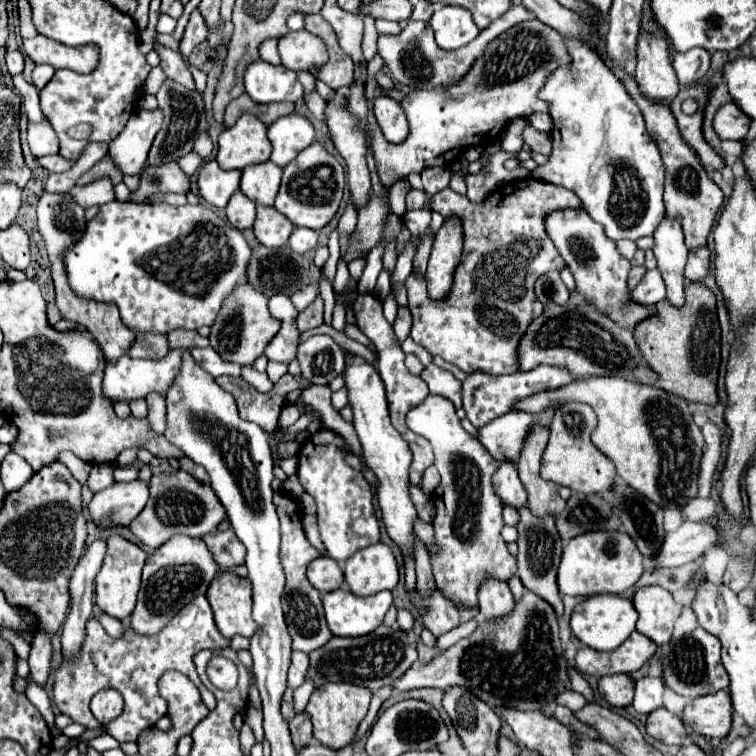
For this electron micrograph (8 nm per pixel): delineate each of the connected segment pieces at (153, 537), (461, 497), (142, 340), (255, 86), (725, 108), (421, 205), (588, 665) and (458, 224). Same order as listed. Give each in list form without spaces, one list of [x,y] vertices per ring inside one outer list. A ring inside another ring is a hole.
[[[178,471],[172,477],[152,475],[150,479],[150,501],[142,513],[130,523],[132,533],[150,549],[158,549],[170,537],[182,533],[188,537],[204,537],[226,519],[226,509],[216,497],[214,489],[206,483],[196,481],[186,471]]]
[[[428,395],[422,405],[414,407],[406,415],[406,423],[414,433],[426,437],[432,443],[434,457],[436,457],[434,465],[438,467],[438,471],[442,475],[440,485],[430,495],[436,505],[434,537],[440,547],[440,551],[434,557],[430,557],[438,591],[460,609],[478,609],[478,589],[480,589],[482,581],[486,577],[498,577],[500,581],[510,581],[510,577],[516,571],[516,557],[510,555],[506,541],[500,535],[500,531],[504,527],[504,521],[502,521],[504,507],[492,489],[492,475],[498,469],[498,461],[494,461],[494,457],[490,457],[490,453],[486,453],[486,449],[480,445],[478,439],[474,439],[472,435],[468,435],[462,429],[460,419],[456,417],[454,405],[450,405],[450,401],[446,401],[444,397]]]
[[[138,333],[128,355],[144,359],[162,359],[170,351],[168,339],[164,333]]]
[[[262,59],[252,61],[244,73],[244,87],[252,101],[274,103],[274,101],[298,101],[304,91],[298,75],[282,65],[270,65]]]
[[[736,103],[722,105],[714,117],[714,129],[720,135],[720,139],[742,141],[744,135],[748,133],[748,127],[750,117],[746,117]]]
[[[412,189],[406,197],[406,209],[424,209],[432,205],[432,197],[426,195],[424,191],[418,191],[418,189]]]
[[[634,631],[614,653],[598,653],[590,647],[582,647],[576,655],[576,667],[584,675],[598,677],[614,673],[632,673],[638,671],[654,653],[654,641]]]
[[[452,215],[438,229],[434,247],[432,247],[432,255],[428,261],[426,287],[428,287],[430,299],[440,301],[450,291],[452,279],[454,279],[454,269],[462,255],[462,243],[464,243],[462,221],[456,215]]]

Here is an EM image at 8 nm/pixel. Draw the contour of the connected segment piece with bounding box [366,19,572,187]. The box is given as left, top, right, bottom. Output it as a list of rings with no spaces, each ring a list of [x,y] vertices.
[[[538,19],[518,23],[518,25],[510,27],[508,31],[504,31],[502,35],[498,35],[494,41],[490,41],[484,55],[474,61],[470,71],[460,81],[456,81],[448,87],[436,87],[436,89],[430,89],[430,91],[408,92],[401,101],[410,127],[408,139],[400,144],[392,144],[384,138],[373,113],[374,97],[372,95],[374,95],[376,79],[372,77],[372,73],[376,73],[378,67],[384,63],[382,57],[376,53],[376,57],[372,61],[368,61],[366,99],[368,99],[369,107],[367,123],[370,125],[372,133],[372,149],[374,149],[376,169],[378,169],[380,179],[384,181],[386,187],[392,187],[392,183],[396,179],[406,179],[408,173],[412,173],[412,171],[422,173],[424,167],[436,167],[436,165],[438,167],[448,167],[448,165],[452,165],[452,159],[458,159],[458,155],[466,147],[470,147],[470,145],[490,145],[496,137],[502,135],[504,125],[508,121],[512,121],[514,117],[530,117],[532,113],[538,113],[538,111],[548,113],[550,105],[538,97],[538,91],[544,87],[544,81],[558,67],[570,65],[570,61],[572,59],[566,51],[564,37],[556,29],[544,25]]]

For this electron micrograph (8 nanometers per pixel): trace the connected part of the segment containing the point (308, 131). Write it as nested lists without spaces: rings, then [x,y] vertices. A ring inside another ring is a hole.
[[[298,113],[278,119],[268,127],[268,139],[272,143],[270,161],[278,167],[286,167],[300,151],[304,151],[314,141],[314,129]]]

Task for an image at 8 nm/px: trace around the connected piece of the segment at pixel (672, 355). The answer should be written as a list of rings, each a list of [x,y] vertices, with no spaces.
[[[686,285],[686,305],[674,309],[666,299],[658,305],[658,315],[642,321],[634,329],[642,357],[650,369],[660,375],[658,385],[686,399],[688,403],[716,405],[718,399],[718,367],[720,367],[720,323],[716,315],[716,297],[706,285]]]

